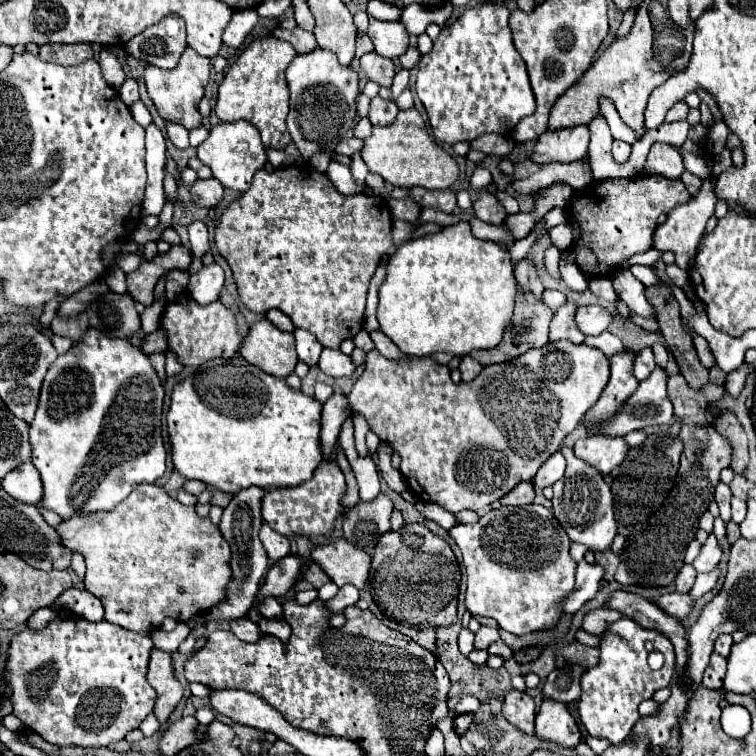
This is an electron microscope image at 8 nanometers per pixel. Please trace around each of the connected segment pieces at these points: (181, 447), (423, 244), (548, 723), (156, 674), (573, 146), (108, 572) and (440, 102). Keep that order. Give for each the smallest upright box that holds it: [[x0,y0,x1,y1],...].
[[166,357,322,493],[378,223,516,357],[536,701,582,747],[148,649,182,723],[530,127,588,163],[56,485,232,631],[416,3,536,143]]

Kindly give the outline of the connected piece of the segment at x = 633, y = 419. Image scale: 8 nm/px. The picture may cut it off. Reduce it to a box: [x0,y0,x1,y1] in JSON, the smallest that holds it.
[580,367,674,437]

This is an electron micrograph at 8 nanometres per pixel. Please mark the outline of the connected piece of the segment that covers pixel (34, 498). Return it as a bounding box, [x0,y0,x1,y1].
[2,461,42,505]

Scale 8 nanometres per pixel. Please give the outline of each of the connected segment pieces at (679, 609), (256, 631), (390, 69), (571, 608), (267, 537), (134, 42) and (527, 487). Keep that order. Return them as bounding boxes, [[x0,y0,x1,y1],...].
[[654,593,694,619],[230,619,262,643],[360,53,394,87],[562,561,604,613],[260,523,290,561],[124,15,186,69],[500,481,534,505]]

